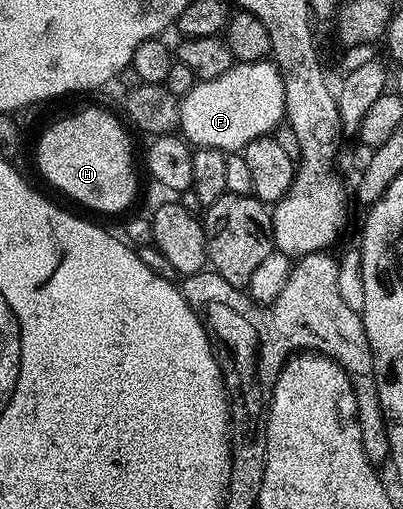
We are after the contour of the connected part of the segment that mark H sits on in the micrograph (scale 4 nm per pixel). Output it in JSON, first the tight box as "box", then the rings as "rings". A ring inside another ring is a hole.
{"box":[36,110,136,214],"rings":[[[80,110],[77,114],[68,114],[65,118],[58,119],[53,126],[46,127],[44,135],[40,138],[40,143],[36,146],[36,166],[40,169],[41,176],[54,189],[61,190],[66,197],[73,198],[74,201],[81,202],[82,205],[89,206],[92,210],[101,210],[104,214],[116,214],[119,210],[126,209],[136,198],[136,158],[132,155],[132,138],[128,135],[129,127],[123,121],[121,122],[108,110]]]}

